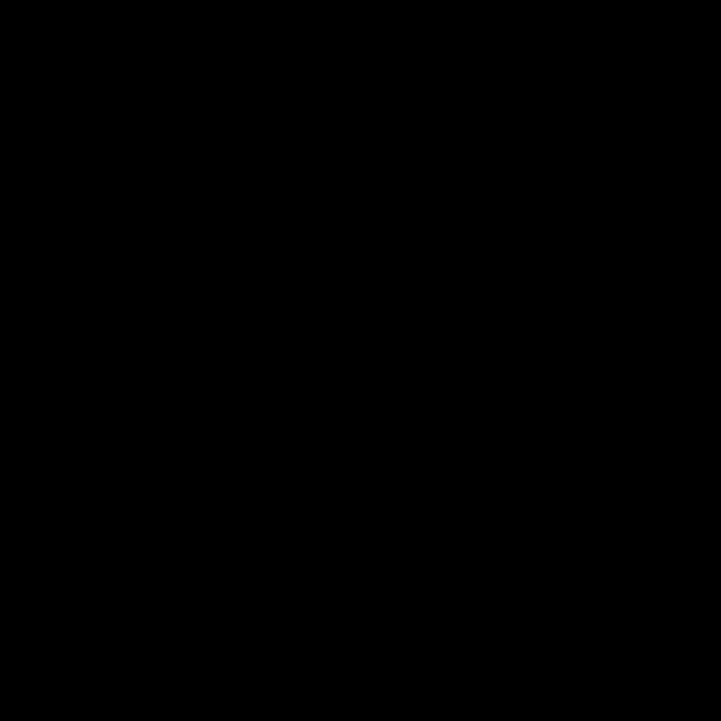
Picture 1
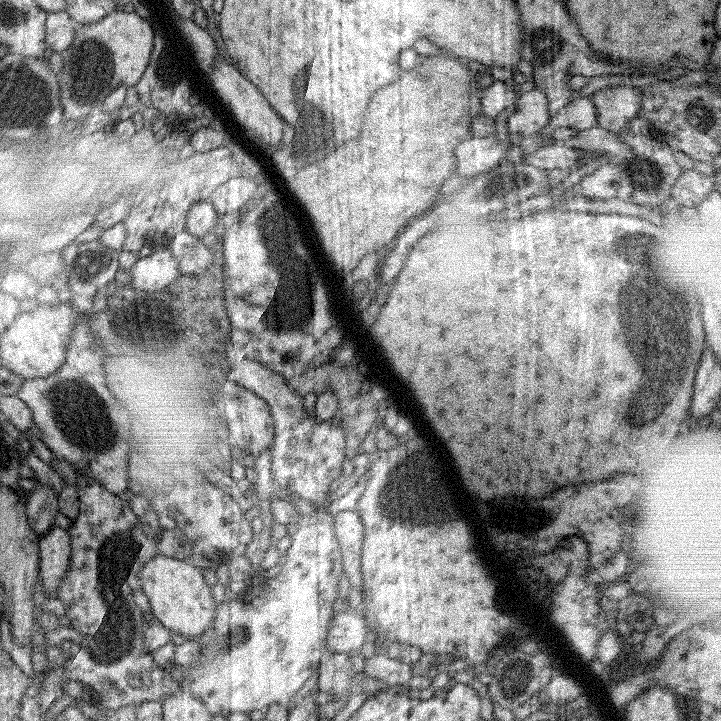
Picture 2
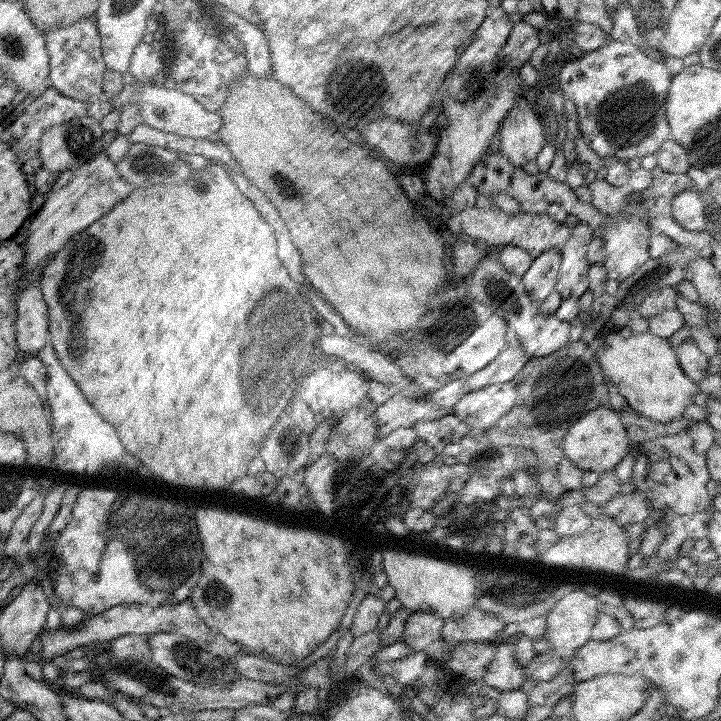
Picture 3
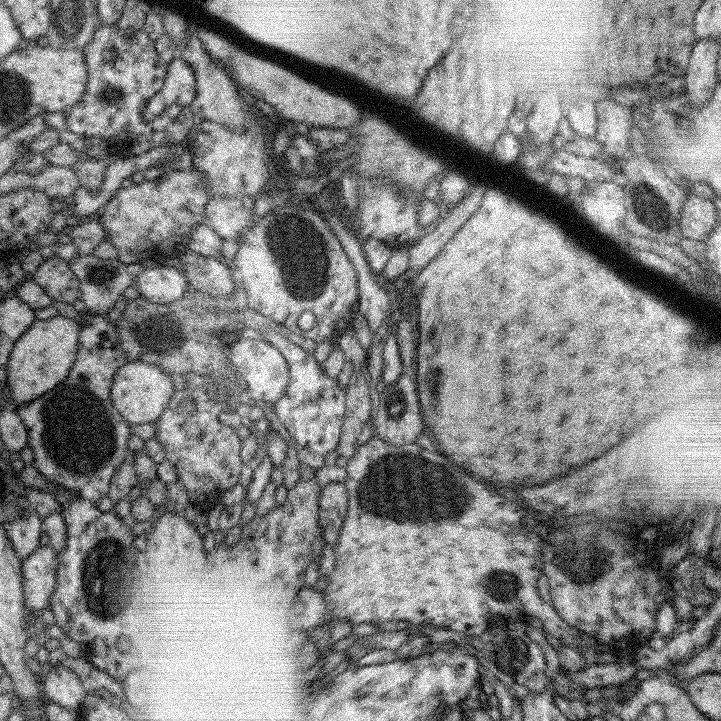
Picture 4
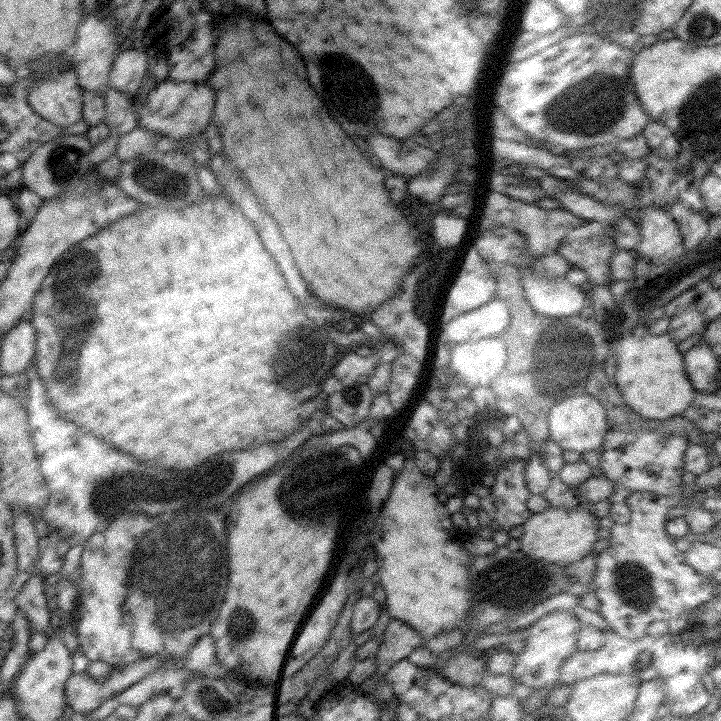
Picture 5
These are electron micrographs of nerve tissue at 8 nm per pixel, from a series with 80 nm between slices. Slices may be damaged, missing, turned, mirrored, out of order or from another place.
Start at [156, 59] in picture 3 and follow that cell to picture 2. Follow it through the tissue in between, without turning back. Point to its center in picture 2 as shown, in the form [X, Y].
[530, 118]

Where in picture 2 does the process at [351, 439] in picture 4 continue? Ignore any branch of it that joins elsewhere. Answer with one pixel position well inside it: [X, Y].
[359, 418]

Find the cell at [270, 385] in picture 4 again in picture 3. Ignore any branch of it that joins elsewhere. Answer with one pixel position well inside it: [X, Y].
[483, 406]

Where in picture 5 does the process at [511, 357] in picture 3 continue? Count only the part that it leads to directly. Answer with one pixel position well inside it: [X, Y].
[489, 322]

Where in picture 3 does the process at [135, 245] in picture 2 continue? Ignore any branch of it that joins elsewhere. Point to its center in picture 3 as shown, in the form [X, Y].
[537, 235]

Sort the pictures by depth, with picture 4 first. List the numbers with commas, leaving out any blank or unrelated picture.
4, 2, 5, 3

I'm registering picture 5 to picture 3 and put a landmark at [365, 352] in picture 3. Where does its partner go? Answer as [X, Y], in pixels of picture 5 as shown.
[378, 335]

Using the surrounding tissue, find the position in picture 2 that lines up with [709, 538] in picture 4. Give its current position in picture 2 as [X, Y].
[647, 586]

